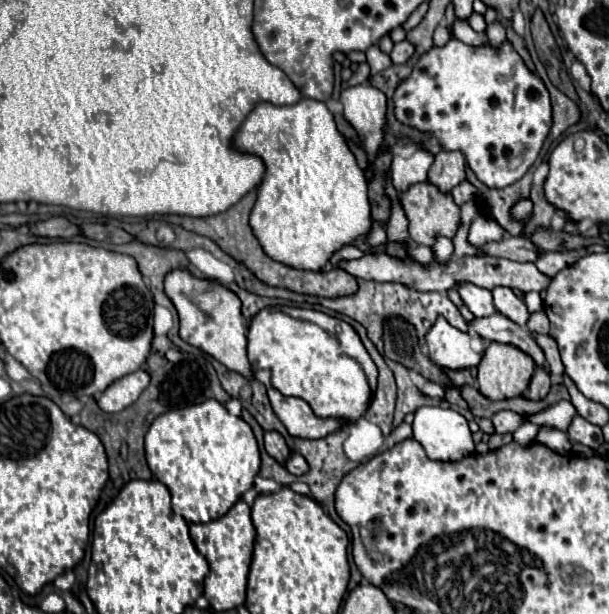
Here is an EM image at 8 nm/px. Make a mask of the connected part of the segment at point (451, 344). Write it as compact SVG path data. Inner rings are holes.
M442 317L426 335L426 351L436 365L450 369L476 367L482 357L472 349L470 335L454 329Z

